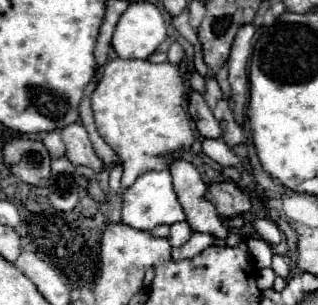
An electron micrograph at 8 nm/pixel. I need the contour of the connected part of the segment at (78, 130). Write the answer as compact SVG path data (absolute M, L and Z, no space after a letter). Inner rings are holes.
M72 123L72 125L64 127L62 139L64 139L64 145L66 145L66 157L74 165L88 165L94 171L100 171L102 161L94 153L94 147L88 139L88 133L80 123Z

